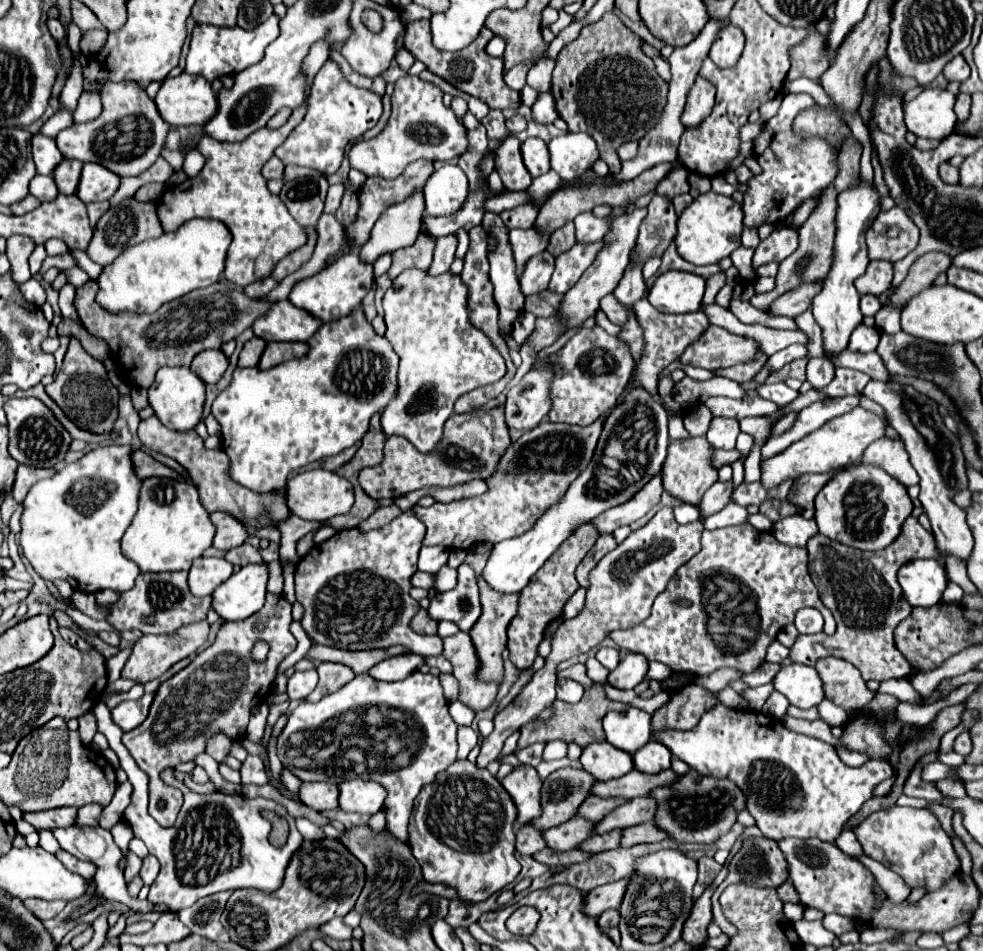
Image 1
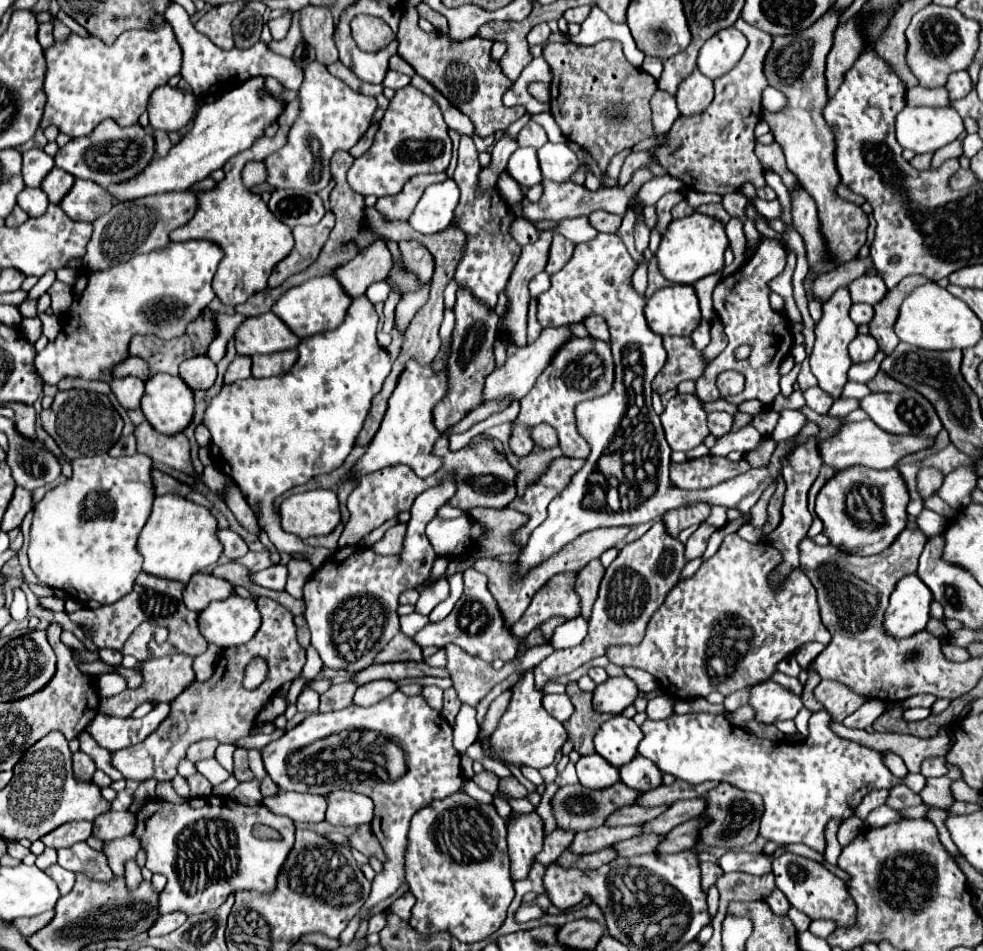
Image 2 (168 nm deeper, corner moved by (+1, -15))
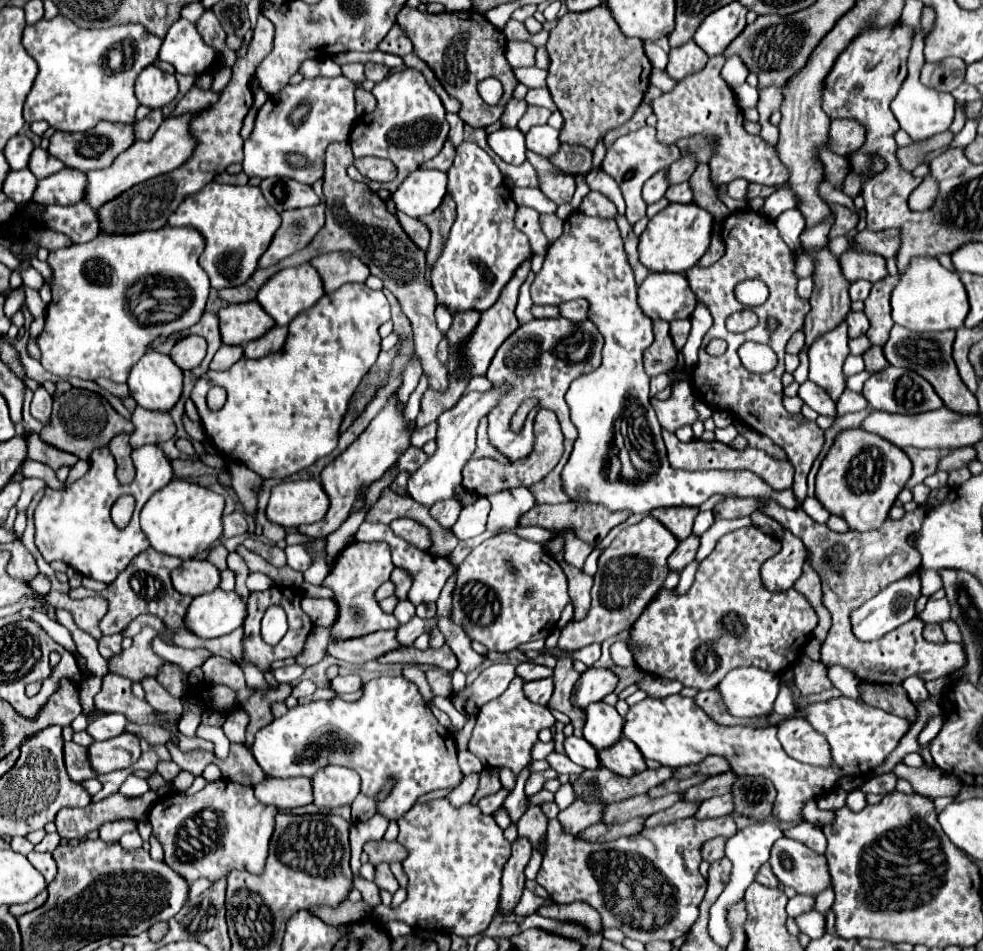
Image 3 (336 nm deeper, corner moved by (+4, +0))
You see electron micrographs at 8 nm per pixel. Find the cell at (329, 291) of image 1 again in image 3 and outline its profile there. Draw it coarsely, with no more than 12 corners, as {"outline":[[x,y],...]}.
{"outline":[[312,264],[284,268],[256,300],[288,326],[324,294]]}

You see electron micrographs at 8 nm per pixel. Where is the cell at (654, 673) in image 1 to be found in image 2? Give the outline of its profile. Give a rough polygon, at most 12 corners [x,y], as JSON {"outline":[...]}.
{"outline":[[625,667],[625,675],[637,683],[641,693],[657,689],[651,673]]}

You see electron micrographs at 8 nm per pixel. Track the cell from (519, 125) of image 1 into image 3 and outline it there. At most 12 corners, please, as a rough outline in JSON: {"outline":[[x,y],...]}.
{"outline":[[528,106],[518,122],[526,134],[536,124],[546,124],[552,112],[540,106]]}

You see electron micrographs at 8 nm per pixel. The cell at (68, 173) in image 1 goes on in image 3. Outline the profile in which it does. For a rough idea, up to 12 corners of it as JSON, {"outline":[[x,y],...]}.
{"outline":[[36,148],[28,164],[36,178],[46,178],[64,168],[48,150]]}

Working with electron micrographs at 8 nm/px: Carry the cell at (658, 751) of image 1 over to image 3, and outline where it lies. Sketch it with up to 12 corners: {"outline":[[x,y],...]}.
{"outline":[[628,738],[600,750],[602,766],[630,776],[648,768]]}

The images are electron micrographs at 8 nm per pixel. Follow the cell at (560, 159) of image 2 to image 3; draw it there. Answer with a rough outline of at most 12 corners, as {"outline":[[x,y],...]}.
{"outline":[[548,124],[530,128],[526,148],[552,158],[560,132]]}

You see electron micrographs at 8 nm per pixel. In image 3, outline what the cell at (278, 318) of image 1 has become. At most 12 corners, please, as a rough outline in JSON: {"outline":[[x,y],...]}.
{"outline":[[256,300],[218,316],[222,342],[244,346],[276,324]]}

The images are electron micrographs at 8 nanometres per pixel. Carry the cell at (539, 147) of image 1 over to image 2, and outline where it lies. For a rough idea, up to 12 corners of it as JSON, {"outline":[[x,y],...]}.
{"outline":[[519,147],[505,171],[523,187],[543,179],[537,151]]}

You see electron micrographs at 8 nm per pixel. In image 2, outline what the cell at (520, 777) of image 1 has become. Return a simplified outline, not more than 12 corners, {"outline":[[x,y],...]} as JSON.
{"outline":[[519,813],[507,843],[513,881],[525,879],[543,847],[543,821]]}

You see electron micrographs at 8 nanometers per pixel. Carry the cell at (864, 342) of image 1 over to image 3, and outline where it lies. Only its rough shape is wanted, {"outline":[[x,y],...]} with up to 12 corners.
{"outline":[[848,312],[848,336],[864,336],[870,328],[864,312]]}

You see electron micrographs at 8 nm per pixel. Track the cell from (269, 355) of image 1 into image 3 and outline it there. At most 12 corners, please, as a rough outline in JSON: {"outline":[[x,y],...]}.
{"outline":[[274,326],[244,346],[246,358],[262,358],[284,346],[288,328]]}

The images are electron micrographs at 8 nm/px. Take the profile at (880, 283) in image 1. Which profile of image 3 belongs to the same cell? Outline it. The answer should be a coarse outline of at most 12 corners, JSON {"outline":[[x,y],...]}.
{"outline":[[852,248],[840,256],[848,282],[888,276],[882,256]]}

